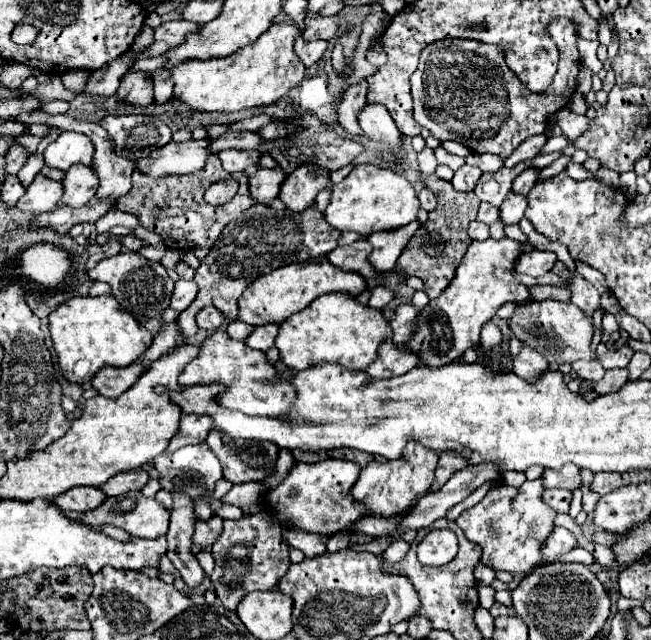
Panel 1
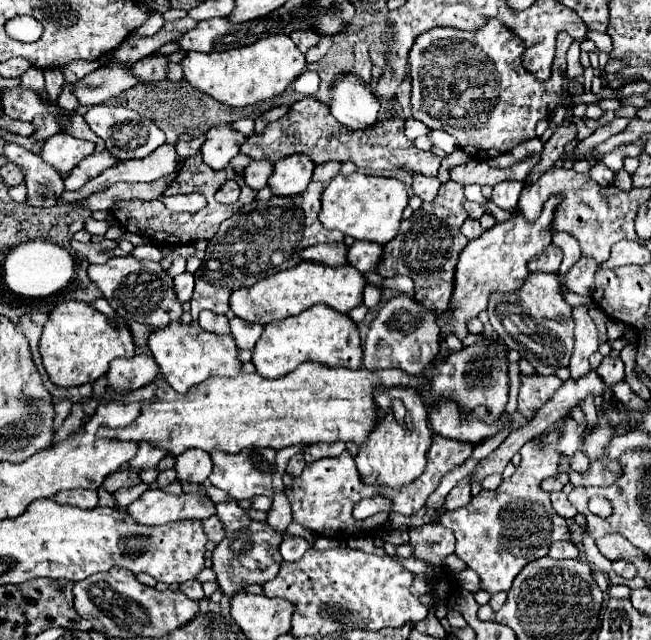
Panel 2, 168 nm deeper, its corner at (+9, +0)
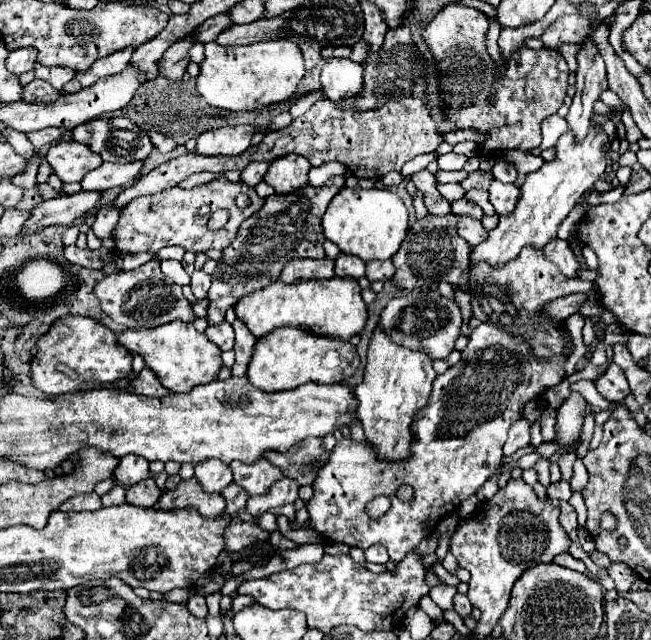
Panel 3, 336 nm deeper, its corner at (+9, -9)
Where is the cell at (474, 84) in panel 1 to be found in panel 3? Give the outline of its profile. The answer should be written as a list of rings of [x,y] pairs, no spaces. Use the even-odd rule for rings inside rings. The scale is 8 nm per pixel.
[[[447,4],[427,24],[423,42],[439,70],[443,116],[457,128],[471,128],[483,136],[479,142],[481,156],[499,150],[531,152],[541,144],[541,122],[555,114],[567,96],[567,62],[557,50],[529,50],[523,46],[523,50],[505,60],[505,70],[499,78],[497,64],[487,52],[487,30],[487,16],[461,4]]]

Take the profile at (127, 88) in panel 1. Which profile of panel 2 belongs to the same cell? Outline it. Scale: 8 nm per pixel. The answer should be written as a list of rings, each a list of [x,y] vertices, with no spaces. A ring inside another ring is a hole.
[[[151,53],[133,65],[133,73],[141,77],[141,81],[159,81],[165,79],[169,71],[169,57],[163,53]]]

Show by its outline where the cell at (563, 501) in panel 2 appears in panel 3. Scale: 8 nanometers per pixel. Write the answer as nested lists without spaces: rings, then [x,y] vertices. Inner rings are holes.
[[[561,502],[559,508],[561,508],[561,518],[559,518],[561,526],[563,526],[567,532],[575,530],[575,528],[577,528],[577,512],[573,510],[573,506],[571,506],[569,502]]]

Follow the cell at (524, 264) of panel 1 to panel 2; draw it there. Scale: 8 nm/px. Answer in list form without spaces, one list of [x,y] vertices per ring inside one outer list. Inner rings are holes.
[[[549,245],[547,251],[543,251],[537,259],[529,263],[529,271],[545,271],[545,273],[557,273],[559,265],[563,261],[563,251]]]

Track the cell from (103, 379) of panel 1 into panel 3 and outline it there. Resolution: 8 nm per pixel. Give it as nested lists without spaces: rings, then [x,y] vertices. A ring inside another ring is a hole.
[[[143,368],[133,380],[131,380],[131,388],[135,394],[143,394],[143,396],[149,396],[149,398],[161,398],[161,396],[167,396],[169,390],[165,390],[159,382],[159,378],[153,374],[153,370],[149,368]]]

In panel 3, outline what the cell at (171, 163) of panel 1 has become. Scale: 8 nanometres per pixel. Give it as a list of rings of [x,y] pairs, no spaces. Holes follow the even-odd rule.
[[[77,192],[77,194],[45,200],[33,208],[31,218],[25,222],[25,228],[29,232],[35,232],[51,224],[55,226],[71,224],[73,220],[91,212],[99,200],[101,200],[101,192]]]

